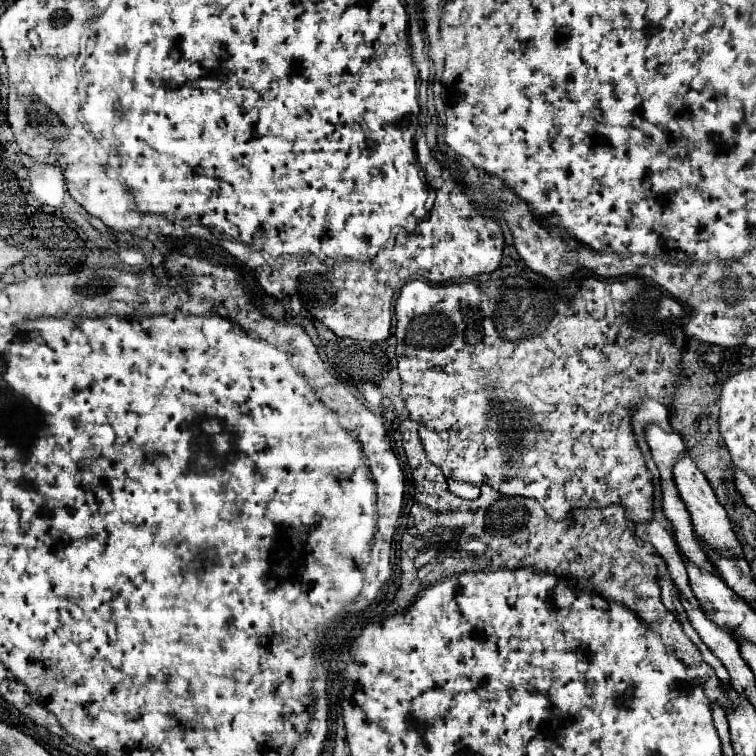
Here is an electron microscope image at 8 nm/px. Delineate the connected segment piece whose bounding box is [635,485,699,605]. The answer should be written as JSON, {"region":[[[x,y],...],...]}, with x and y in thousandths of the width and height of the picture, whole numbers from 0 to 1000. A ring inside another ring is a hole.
{"region":[[[872,642],[866,644],[866,684],[858,694],[840,694],[840,705],[861,718],[869,731],[880,739],[885,761],[893,771],[893,776],[901,782],[903,790],[909,790],[909,795],[914,795],[914,800],[925,800],[914,776],[911,776],[911,766],[909,766],[909,753],[906,753],[906,742],[898,731],[898,724],[890,721],[890,705],[888,705],[888,689],[882,689],[882,684],[877,684],[877,671],[874,671],[874,647]]]}

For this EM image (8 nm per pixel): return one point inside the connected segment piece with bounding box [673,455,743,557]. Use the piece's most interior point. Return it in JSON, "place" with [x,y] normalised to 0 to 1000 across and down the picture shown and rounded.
{"place":[939,688]}

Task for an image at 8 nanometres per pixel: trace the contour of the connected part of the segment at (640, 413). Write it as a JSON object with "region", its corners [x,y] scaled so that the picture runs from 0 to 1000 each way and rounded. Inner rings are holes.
{"region":[[[853,528],[843,544],[837,546],[837,570],[840,570],[840,578],[843,578],[843,586],[848,591],[848,599],[853,604],[853,612],[856,612],[856,620],[866,628],[872,626],[869,618],[866,618],[866,610],[861,607],[861,597],[856,594],[856,583],[851,578],[851,562],[858,562],[861,557],[866,557],[866,562],[877,562],[877,567],[888,567],[885,562],[885,541],[877,538],[874,533],[864,530],[864,528]]]}

